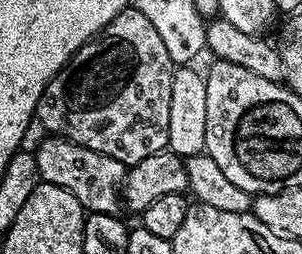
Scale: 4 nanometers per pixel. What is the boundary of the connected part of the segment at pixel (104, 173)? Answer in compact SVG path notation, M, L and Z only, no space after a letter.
M48 136L34 152L34 156L40 179L73 192L84 211L92 214L120 213L123 181L126 180L128 171L121 160L113 160L113 156L93 152L93 148L85 148L81 144L73 144L68 138L54 136Z

